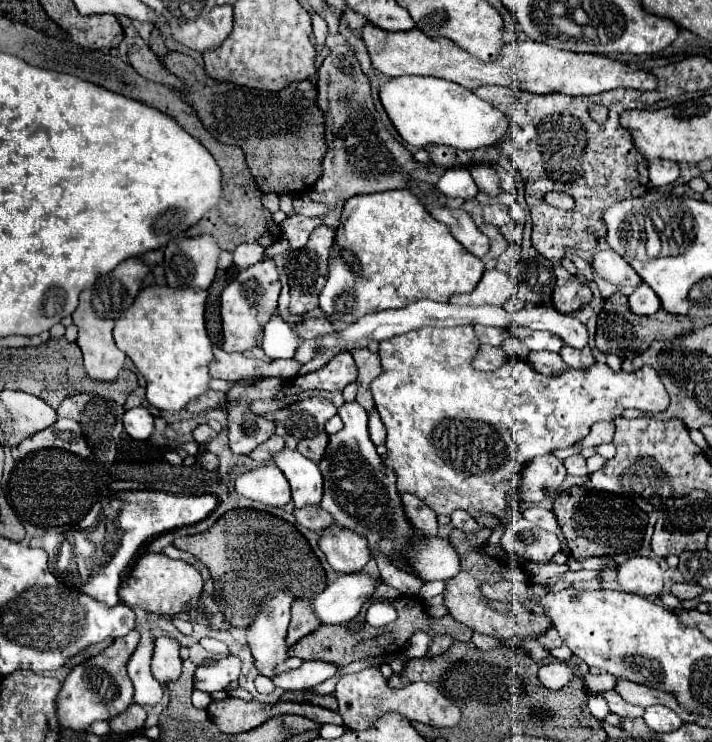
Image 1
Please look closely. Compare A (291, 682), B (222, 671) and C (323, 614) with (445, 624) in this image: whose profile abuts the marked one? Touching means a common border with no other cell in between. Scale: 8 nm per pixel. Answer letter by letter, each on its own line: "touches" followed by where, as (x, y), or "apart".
A: touches (324, 661)
B: apart
C: touches (342, 622)

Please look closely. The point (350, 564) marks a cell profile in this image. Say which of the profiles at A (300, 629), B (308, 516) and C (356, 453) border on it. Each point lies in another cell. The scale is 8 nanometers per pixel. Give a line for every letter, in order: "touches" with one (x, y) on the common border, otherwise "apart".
A: apart
B: touches (327, 527)
C: touches (355, 532)

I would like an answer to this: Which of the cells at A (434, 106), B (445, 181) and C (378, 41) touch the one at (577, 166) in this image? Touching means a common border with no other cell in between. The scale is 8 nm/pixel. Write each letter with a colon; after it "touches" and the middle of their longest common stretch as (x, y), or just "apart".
A: touches (492, 105)
B: touches (457, 165)
C: touches (557, 92)

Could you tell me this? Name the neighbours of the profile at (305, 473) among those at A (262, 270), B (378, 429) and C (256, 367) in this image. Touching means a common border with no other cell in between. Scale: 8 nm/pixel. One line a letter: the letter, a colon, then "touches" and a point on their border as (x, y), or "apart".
A: apart
B: apart
C: apart

